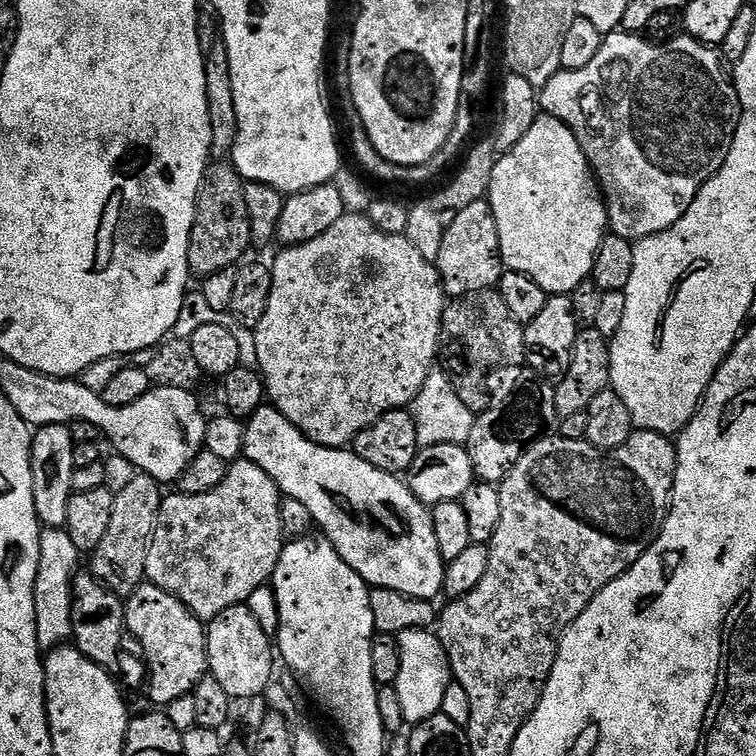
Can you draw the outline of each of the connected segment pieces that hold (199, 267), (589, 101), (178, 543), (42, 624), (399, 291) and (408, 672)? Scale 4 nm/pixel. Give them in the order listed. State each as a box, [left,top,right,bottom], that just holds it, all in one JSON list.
[[188,162,253,277],[539,30,740,242],[146,458,286,622],[34,528,82,650],[254,214,446,448],[394,628,453,726]]

